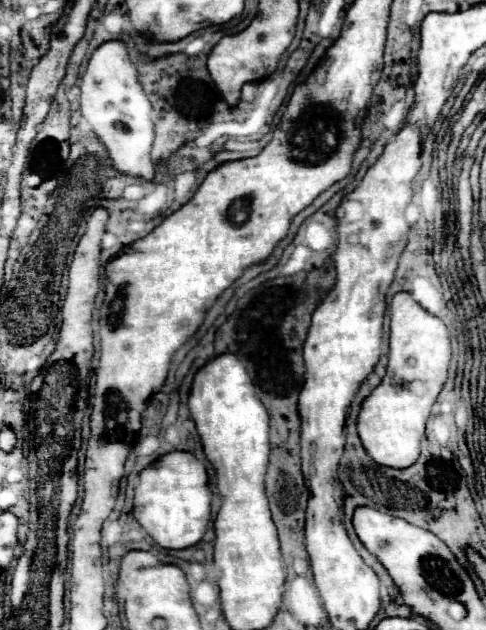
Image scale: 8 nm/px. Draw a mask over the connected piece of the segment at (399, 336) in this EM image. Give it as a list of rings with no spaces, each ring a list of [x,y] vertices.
[[[398,292],[392,298],[390,304],[390,354],[388,354],[388,366],[386,376],[382,382],[370,392],[368,398],[364,398],[360,414],[358,414],[358,434],[368,450],[368,454],[382,466],[392,468],[408,468],[412,466],[420,456],[420,438],[424,434],[426,420],[430,416],[430,408],[436,402],[446,376],[448,376],[448,364],[450,364],[450,334],[446,324],[426,312],[408,292]]]

